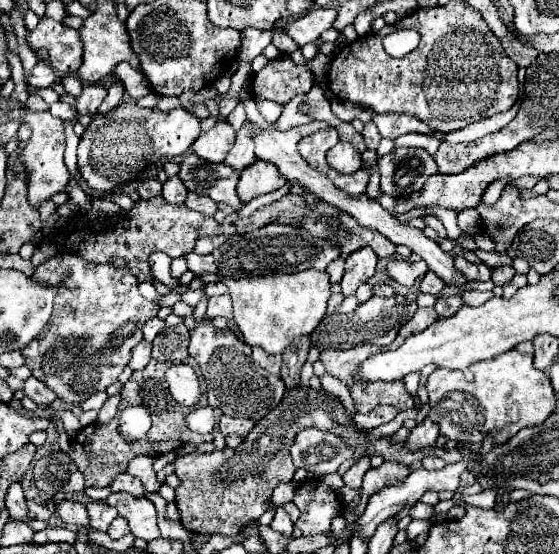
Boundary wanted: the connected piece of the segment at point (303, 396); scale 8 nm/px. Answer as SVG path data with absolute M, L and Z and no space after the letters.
M310 387L290 389L284 395L284 399L278 403L278 407L270 411L266 417L262 417L238 447L234 449L224 447L222 451L190 453L190 455L178 457L174 465L176 465L176 475L180 479L180 487L176 489L180 523L190 533L236 535L244 525L256 521L264 511L268 511L274 487L280 481L292 481L296 467L290 459L290 445L294 443L296 433L302 431L304 427L318 427L322 431L334 431L342 435L344 443L352 445L354 459L360 459L362 455L368 453L368 455L382 455L386 461L400 461L406 465L412 465L414 461L422 461L424 457L440 457L446 463L458 463L460 459L464 459L464 455L474 453L468 449L448 451L436 445L428 445L412 451L408 449L406 443L392 443L390 437L368 441L368 431L358 429L350 413L346 413L348 423L336 423L332 419L334 401L340 401L340 399L324 391L314 391Z

